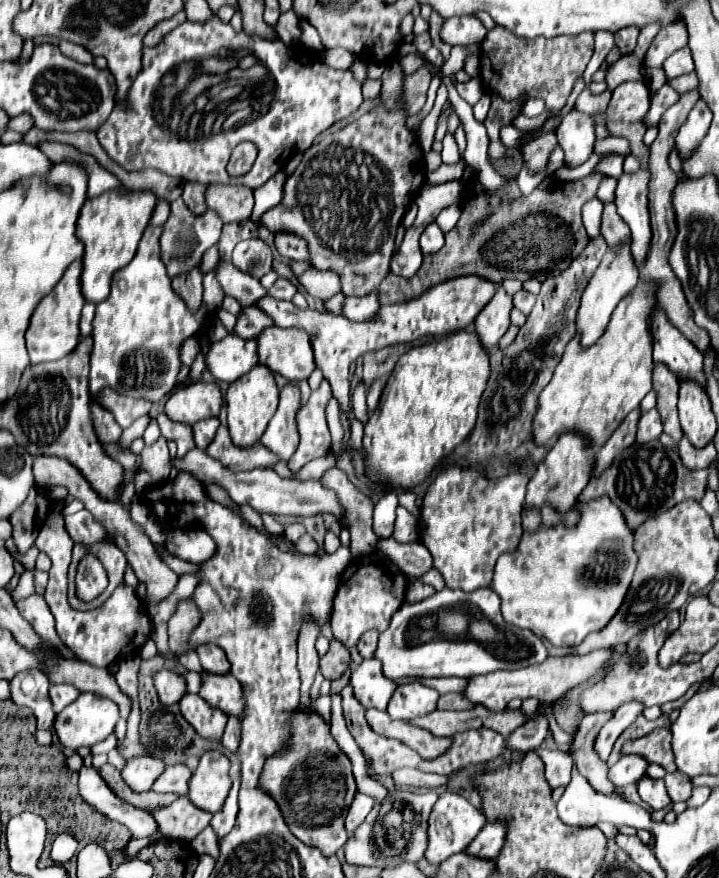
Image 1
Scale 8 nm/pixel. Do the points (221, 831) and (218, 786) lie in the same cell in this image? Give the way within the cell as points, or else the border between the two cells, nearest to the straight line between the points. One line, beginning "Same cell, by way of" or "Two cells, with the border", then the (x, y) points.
Two cells, with the border (213, 815), (216, 814), (216, 812), (220, 812), (222, 806), (224, 805), (224, 802), (226, 801), (226, 798), (228, 797), (233, 782), (232, 774)

